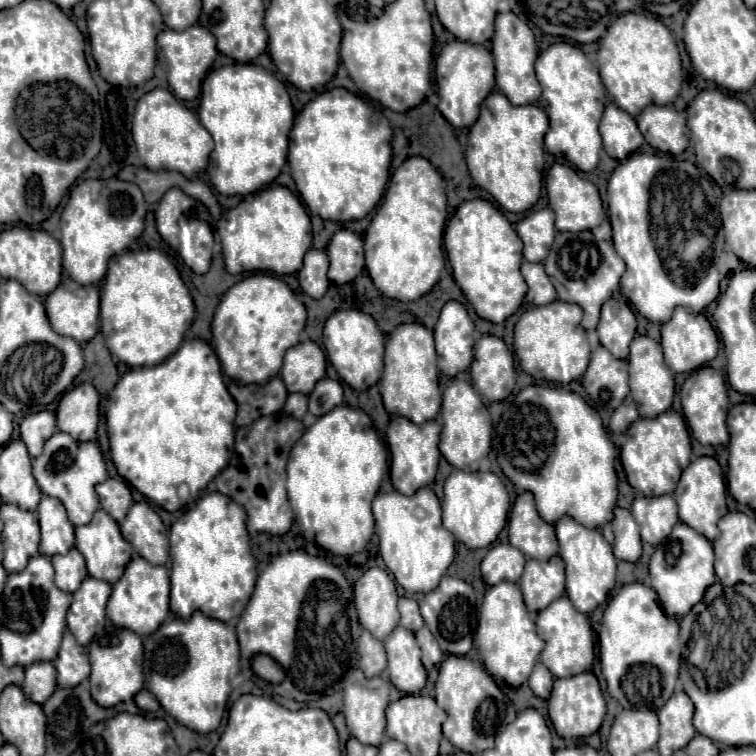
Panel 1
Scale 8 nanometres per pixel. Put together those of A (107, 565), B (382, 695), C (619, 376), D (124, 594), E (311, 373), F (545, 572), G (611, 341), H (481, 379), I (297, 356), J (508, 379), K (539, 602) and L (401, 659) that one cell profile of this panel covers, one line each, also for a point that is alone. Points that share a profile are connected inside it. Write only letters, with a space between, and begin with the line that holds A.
A
B
C
D
E I
F K
G
H J
L

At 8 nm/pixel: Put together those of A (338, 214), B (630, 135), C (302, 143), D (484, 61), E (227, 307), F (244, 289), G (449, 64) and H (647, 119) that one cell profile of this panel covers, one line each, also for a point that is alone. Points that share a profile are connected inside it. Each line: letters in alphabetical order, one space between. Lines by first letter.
A C
B
D G
E F
H

